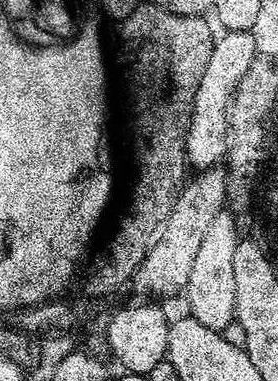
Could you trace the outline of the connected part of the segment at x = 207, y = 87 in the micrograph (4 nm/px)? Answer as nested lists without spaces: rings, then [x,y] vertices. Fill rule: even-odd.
[[[223,31],[215,39],[212,58],[208,60],[208,67],[204,70],[200,86],[196,88],[190,129],[186,132],[186,158],[191,169],[217,168],[226,159],[230,105],[235,99],[235,92],[242,76],[247,74],[248,68],[260,52],[254,35],[253,31]]]

